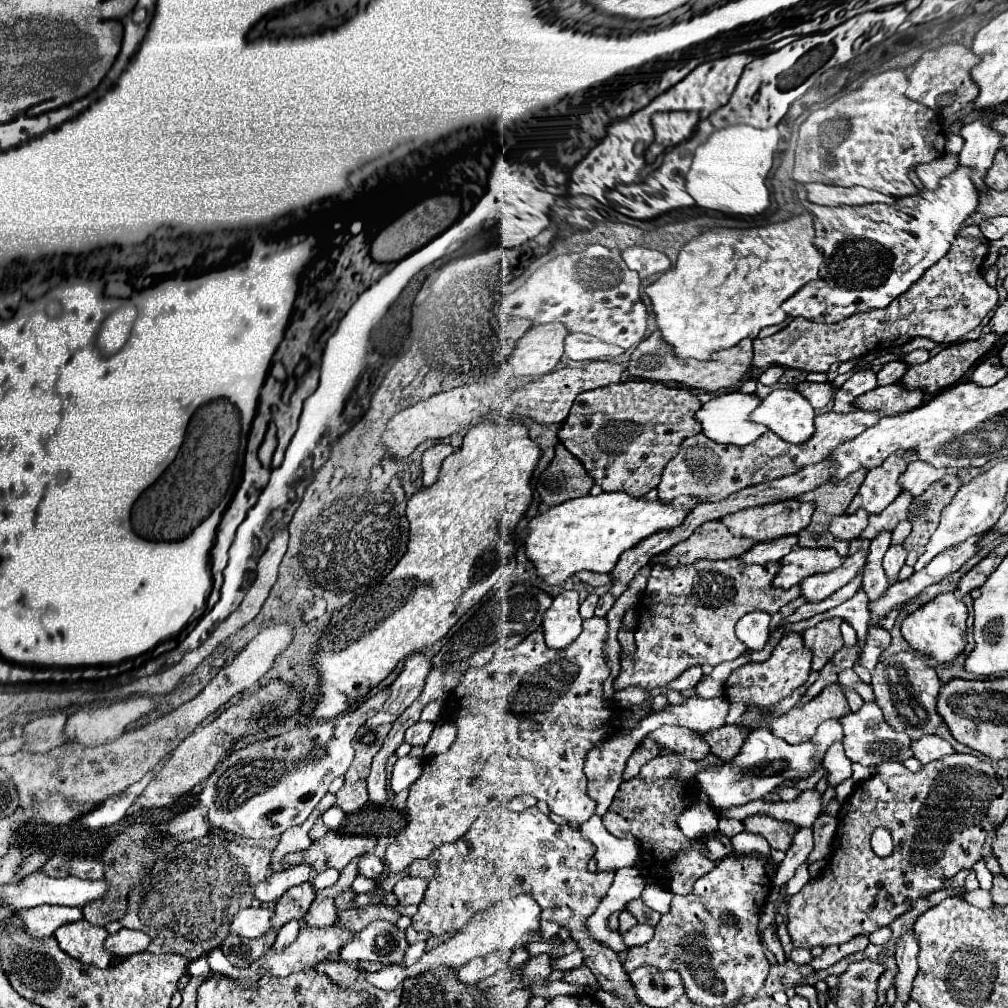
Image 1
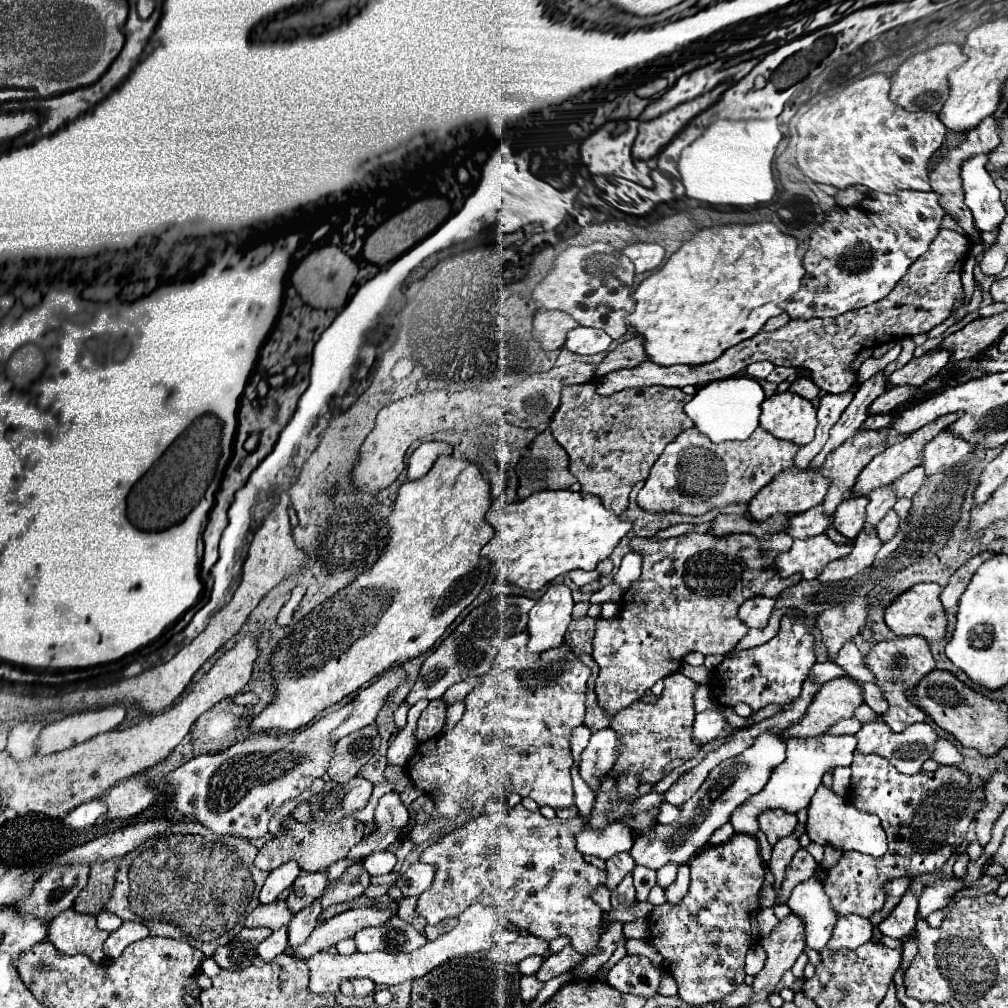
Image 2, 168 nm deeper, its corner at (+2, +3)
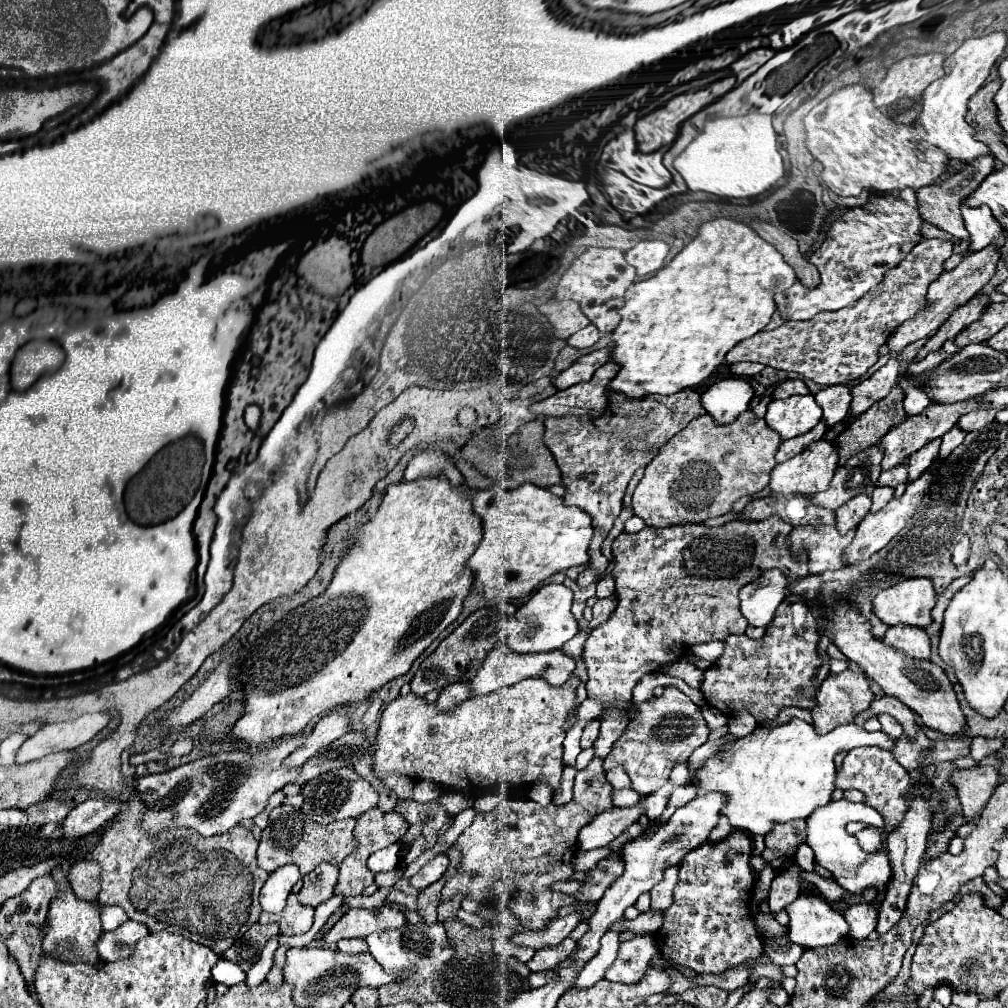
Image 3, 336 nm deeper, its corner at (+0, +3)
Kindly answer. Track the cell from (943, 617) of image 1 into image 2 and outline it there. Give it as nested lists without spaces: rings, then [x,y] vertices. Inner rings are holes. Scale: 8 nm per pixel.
[[[916,584],[912,586],[908,592],[900,594],[888,608],[886,608],[886,624],[888,628],[896,634],[896,636],[922,636],[926,638],[930,644],[932,642],[942,642],[946,640],[946,626],[948,626],[948,618],[946,618],[946,610],[940,602],[940,592],[942,588],[938,584]]]

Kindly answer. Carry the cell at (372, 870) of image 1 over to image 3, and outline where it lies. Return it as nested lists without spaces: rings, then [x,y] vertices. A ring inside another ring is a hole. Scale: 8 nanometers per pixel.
[[[400,844],[386,846],[386,848],[374,852],[374,854],[368,858],[368,868],[370,868],[372,872],[390,872],[390,870],[396,870],[396,866],[398,866],[398,856],[400,856]]]

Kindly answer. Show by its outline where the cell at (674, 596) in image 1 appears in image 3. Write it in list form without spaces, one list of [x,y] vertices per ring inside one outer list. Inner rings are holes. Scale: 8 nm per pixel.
[[[772,516],[760,522],[734,520],[716,528],[704,524],[644,528],[636,534],[622,532],[612,542],[612,554],[616,562],[612,572],[616,580],[618,606],[610,614],[608,622],[590,632],[582,654],[588,670],[588,696],[604,702],[604,720],[600,724],[600,736],[594,744],[596,756],[606,758],[606,754],[612,750],[612,744],[624,734],[628,716],[622,706],[632,700],[632,688],[644,674],[660,672],[666,664],[680,660],[690,644],[722,640],[728,634],[744,634],[748,622],[738,610],[738,592],[742,586],[756,580],[762,570],[768,568],[782,568],[790,580],[808,576],[808,554],[804,554],[804,550],[800,554],[790,550],[790,530],[792,524]]]

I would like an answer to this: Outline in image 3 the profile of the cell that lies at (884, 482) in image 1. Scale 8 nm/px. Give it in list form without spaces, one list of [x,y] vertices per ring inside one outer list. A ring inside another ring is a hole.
[[[978,396],[976,398],[970,398],[970,400],[960,400],[960,402],[954,402],[954,404],[930,404],[924,408],[924,412],[916,414],[916,416],[908,416],[900,426],[894,426],[884,438],[882,438],[882,448],[884,448],[884,460],[882,460],[882,468],[888,470],[888,468],[894,468],[902,462],[906,462],[910,458],[910,454],[914,454],[916,450],[920,450],[926,442],[930,442],[932,438],[940,438],[942,434],[946,434],[962,414],[970,412],[970,410],[976,410],[976,408],[984,408],[988,406],[988,402],[980,400]]]

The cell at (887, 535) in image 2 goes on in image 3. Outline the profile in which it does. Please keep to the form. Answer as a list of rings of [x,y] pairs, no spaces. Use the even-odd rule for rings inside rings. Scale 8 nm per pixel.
[[[876,486],[876,490],[872,492],[872,506],[870,510],[876,512],[880,510],[884,504],[888,504],[888,500],[894,496],[894,490],[888,488],[888,486]]]

